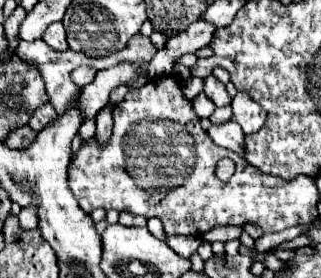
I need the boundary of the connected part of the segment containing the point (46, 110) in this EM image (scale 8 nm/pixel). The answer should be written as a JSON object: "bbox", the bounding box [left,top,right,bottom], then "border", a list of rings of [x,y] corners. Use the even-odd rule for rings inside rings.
{"bbox":[30,105,56,133],"border":[[[42,105],[42,107],[38,107],[38,111],[34,111],[34,117],[30,119],[30,127],[38,133],[38,131],[42,131],[44,127],[48,127],[50,123],[54,123],[56,121],[56,111],[54,111],[54,107],[52,105]]]}

